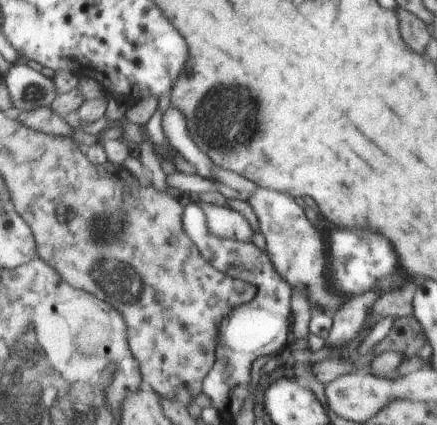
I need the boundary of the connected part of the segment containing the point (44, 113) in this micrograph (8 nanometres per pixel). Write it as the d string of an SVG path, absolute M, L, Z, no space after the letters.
M38 107L34 111L19 111L17 114L19 121L32 129L46 134L70 137L74 143L79 144L74 139L74 129L49 107Z

